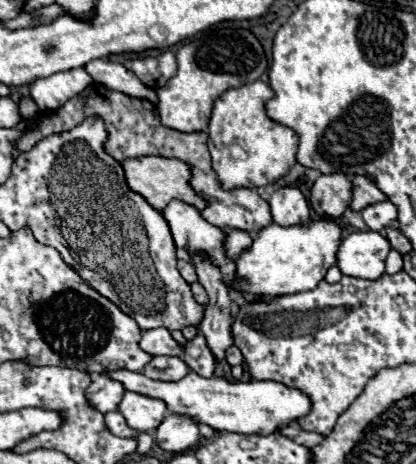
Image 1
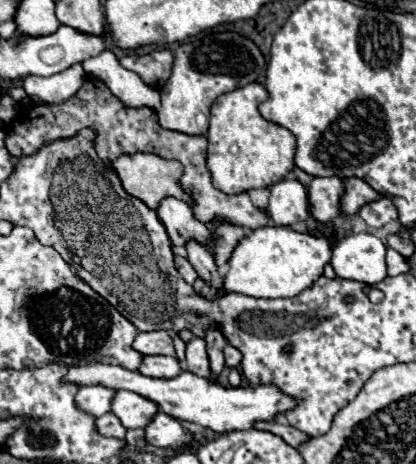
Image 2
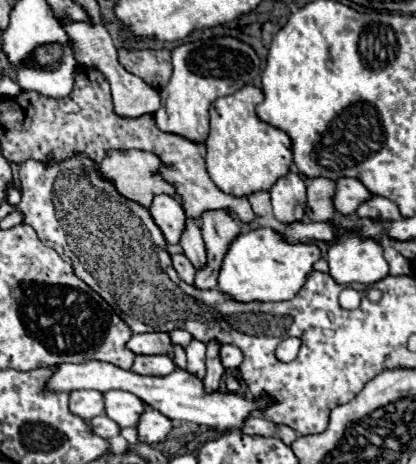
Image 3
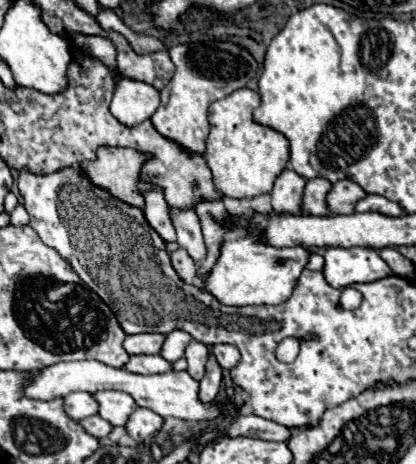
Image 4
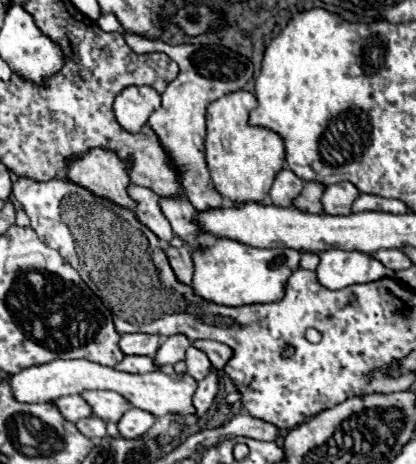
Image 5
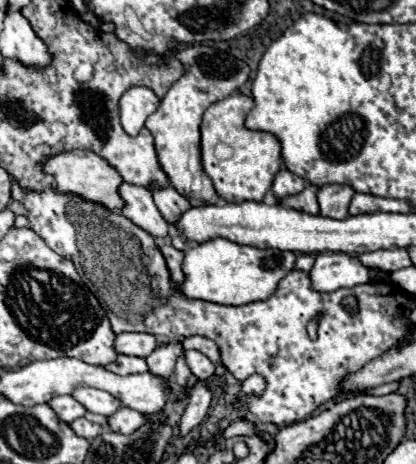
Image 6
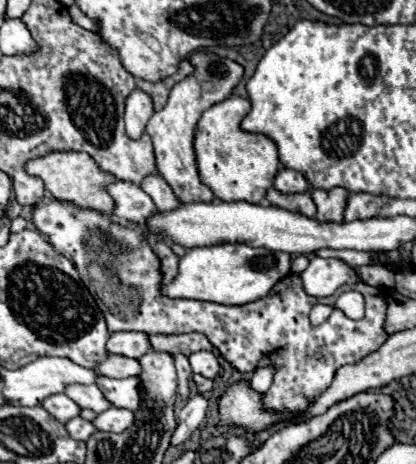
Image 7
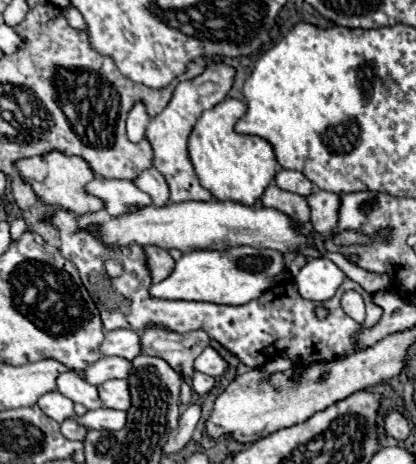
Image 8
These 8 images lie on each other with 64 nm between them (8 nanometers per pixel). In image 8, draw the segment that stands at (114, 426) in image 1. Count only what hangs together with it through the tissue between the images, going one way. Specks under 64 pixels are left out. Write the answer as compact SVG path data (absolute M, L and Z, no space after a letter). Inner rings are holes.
M64 420L64 422L60 424L60 432L62 432L62 436L68 438L68 440L82 440L88 430L86 430L84 426L76 424L74 420Z

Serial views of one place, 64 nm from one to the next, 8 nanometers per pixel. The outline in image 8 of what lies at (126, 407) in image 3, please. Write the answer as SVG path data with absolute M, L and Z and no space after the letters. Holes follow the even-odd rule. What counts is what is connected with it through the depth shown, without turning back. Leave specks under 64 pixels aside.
M72 370L58 374L56 386L58 386L58 392L60 392L60 394L64 394L66 398L70 398L72 402L84 404L88 410L102 408L100 398L98 398L98 392L96 392L96 386L88 384L86 380L82 380L82 378L80 378L76 372L72 372Z

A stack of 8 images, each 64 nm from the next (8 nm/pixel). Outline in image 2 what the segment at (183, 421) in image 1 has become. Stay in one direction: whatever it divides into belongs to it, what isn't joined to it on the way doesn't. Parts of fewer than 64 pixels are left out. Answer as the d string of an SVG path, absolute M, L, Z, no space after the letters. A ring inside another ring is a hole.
M164 412L154 414L144 432L146 432L146 442L150 446L160 446L160 448L178 448L192 440L192 436L184 432L180 422L172 416L166 416Z

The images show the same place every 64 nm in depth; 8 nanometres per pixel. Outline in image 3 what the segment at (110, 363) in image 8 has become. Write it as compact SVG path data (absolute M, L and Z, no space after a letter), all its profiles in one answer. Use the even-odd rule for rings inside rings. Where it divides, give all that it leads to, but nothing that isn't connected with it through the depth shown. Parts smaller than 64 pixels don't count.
M136 356L132 364L132 372L146 376L166 376L174 370L176 366L168 356Z

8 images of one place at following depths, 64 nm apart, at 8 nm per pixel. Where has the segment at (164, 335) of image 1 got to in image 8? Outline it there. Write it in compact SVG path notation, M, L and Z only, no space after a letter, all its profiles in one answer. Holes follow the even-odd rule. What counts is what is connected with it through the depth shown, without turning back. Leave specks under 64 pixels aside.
M110 330L100 344L102 356L120 356L132 360L140 354L140 336L134 330Z

